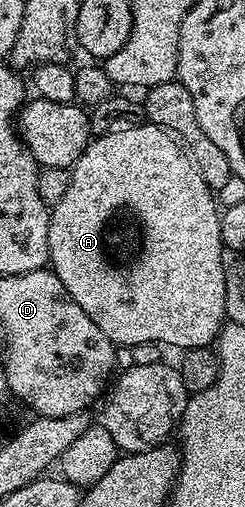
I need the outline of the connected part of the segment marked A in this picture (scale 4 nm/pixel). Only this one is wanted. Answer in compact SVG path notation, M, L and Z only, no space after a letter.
M143 123L130 128L121 127L108 134L95 136L91 140L80 155L80 159L70 169L70 182L64 199L60 199L60 203L56 203L50 209L48 243L50 244L49 264L52 266L53 273L59 277L68 295L84 309L85 315L88 315L88 318L92 319L92 322L96 323L96 326L100 327L115 345L134 346L157 342L163 347L175 345L180 349L179 351L187 351L213 346L218 334L224 328L224 322L227 320L224 303L226 265L224 260L222 261L224 246L220 209L216 204L215 194L206 186L193 160L184 152L183 146L167 130L159 126Z

